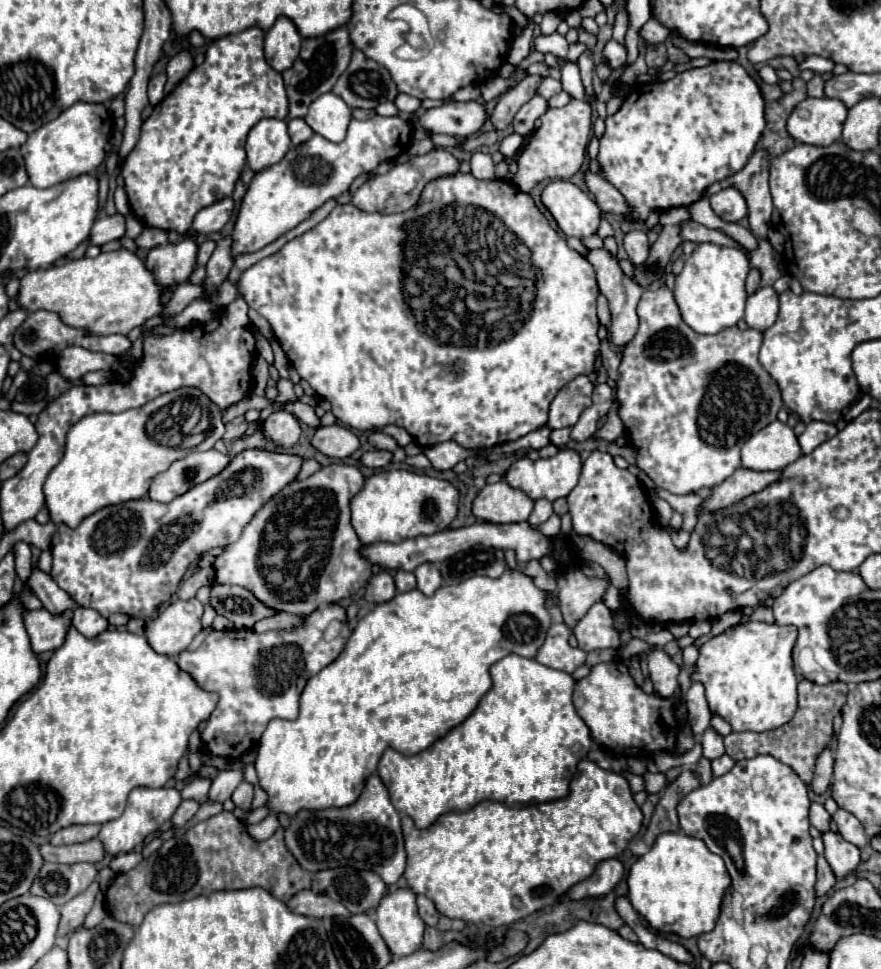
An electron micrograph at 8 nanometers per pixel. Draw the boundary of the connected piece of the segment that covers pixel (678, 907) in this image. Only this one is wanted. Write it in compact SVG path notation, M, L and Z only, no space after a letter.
M667 832L659 834L653 848L631 866L627 884L633 908L655 930L691 938L715 928L731 876L727 874L723 858L713 854L703 840L679 832Z

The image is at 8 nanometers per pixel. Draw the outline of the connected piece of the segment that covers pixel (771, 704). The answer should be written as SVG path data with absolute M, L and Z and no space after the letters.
M765 622L733 626L707 640L699 648L693 680L705 686L711 712L725 718L733 726L733 732L767 732L787 724L797 708L793 670L795 642L795 626Z

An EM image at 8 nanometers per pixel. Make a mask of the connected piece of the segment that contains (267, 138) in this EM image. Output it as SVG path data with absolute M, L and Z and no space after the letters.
M265 118L257 122L247 136L247 164L259 172L277 164L289 150L291 140L287 134L287 122L277 118Z

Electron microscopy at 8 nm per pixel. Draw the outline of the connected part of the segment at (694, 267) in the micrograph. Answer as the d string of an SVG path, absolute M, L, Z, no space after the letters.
M703 242L687 258L681 274L675 278L675 302L683 320L699 334L717 334L729 326L735 326L743 318L743 306L747 300L745 278L751 270L747 252L733 246L719 246Z

